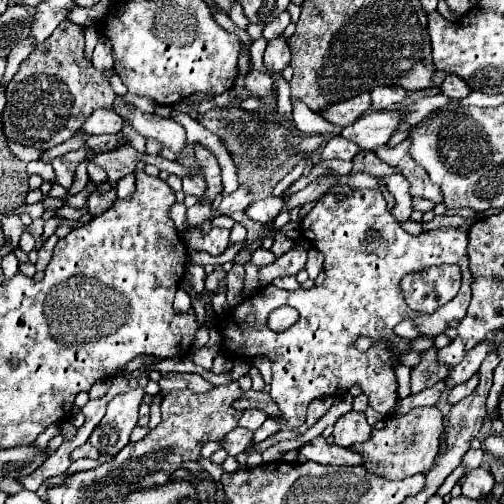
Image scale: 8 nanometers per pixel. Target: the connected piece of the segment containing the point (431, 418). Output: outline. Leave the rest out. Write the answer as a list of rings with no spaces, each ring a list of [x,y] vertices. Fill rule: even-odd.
[[[424,406],[424,408],[414,408],[404,416],[388,416],[382,430],[374,430],[368,442],[356,444],[352,446],[352,450],[356,450],[368,460],[364,466],[368,472],[384,476],[386,480],[400,480],[432,468],[432,462],[440,450],[442,434],[444,434],[444,422],[440,410]]]

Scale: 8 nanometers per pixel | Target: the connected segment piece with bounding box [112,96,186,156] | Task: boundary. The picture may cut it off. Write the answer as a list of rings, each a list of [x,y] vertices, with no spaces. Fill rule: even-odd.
[[[116,96],[112,110],[116,110],[138,134],[142,134],[144,138],[160,140],[166,148],[174,150],[178,156],[186,148],[186,130],[178,122],[160,118],[154,112],[148,114],[138,108],[128,108],[128,102],[124,102],[120,96]]]

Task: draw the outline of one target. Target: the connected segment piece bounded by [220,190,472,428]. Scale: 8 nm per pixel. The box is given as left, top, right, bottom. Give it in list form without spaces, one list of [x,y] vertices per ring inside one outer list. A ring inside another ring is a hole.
[[[350,190],[348,194],[344,194],[344,192],[330,192],[330,194],[322,196],[322,198],[316,202],[316,206],[308,212],[308,216],[302,220],[302,234],[324,254],[324,273],[326,278],[324,282],[322,282],[322,286],[314,286],[314,288],[294,291],[280,290],[280,288],[276,288],[276,286],[272,286],[272,284],[260,288],[254,296],[246,298],[242,304],[238,304],[234,310],[230,310],[230,314],[222,320],[222,324],[220,324],[222,348],[224,348],[224,352],[228,352],[228,354],[232,354],[232,356],[236,356],[236,358],[256,358],[256,356],[266,356],[266,358],[270,358],[272,361],[272,380],[269,394],[272,396],[272,400],[280,406],[280,410],[282,410],[282,418],[278,418],[278,422],[284,424],[284,426],[288,426],[288,428],[298,428],[298,426],[304,424],[306,408],[308,408],[308,404],[310,404],[314,398],[318,398],[318,396],[342,396],[342,394],[348,392],[354,384],[358,384],[358,386],[362,388],[362,392],[368,396],[369,406],[372,406],[372,408],[374,408],[376,412],[380,412],[380,414],[388,414],[388,412],[396,406],[396,402],[398,402],[398,396],[396,396],[398,382],[396,382],[394,368],[400,366],[400,354],[410,352],[410,340],[396,336],[396,334],[394,334],[394,326],[396,326],[398,322],[406,320],[406,318],[412,318],[412,320],[416,322],[416,326],[424,332],[424,336],[438,336],[438,334],[442,334],[442,332],[448,328],[448,324],[450,324],[452,320],[462,320],[462,318],[464,318],[464,312],[466,312],[466,308],[468,308],[468,304],[470,304],[470,284],[472,284],[472,274],[470,274],[470,270],[468,270],[468,254],[466,254],[468,234],[466,234],[464,230],[460,230],[460,228],[438,228],[438,230],[432,230],[432,232],[424,232],[420,238],[418,238],[418,236],[410,236],[410,234],[406,234],[406,232],[402,230],[402,226],[392,218],[392,214],[390,214],[390,210],[386,208],[386,202],[384,202],[384,198],[382,198],[382,194],[380,194],[378,190]],[[432,264],[458,264],[460,270],[462,270],[462,286],[460,286],[460,292],[456,294],[456,298],[452,298],[448,304],[444,304],[442,308],[438,308],[434,314],[420,314],[420,312],[414,312],[414,310],[410,310],[410,308],[406,306],[404,296],[402,296],[402,290],[400,290],[400,280],[402,280],[402,276],[406,276],[408,272],[418,272],[418,270],[428,268],[428,266],[432,266]],[[282,304],[288,304],[288,306],[296,308],[298,314],[300,314],[298,322],[292,324],[290,328],[286,328],[288,334],[272,332],[272,330],[268,328],[268,324],[266,324],[268,314],[270,314],[274,308],[280,308]],[[358,336],[368,336],[368,338],[372,340],[372,346],[370,346],[366,352],[360,352],[360,350],[356,348],[356,338],[358,338]]]

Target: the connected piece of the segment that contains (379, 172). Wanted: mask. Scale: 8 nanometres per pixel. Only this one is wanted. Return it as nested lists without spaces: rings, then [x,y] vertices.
[[[360,152],[354,160],[352,172],[368,172],[372,176],[386,176],[386,174],[396,174],[396,168],[384,164],[374,152]]]

